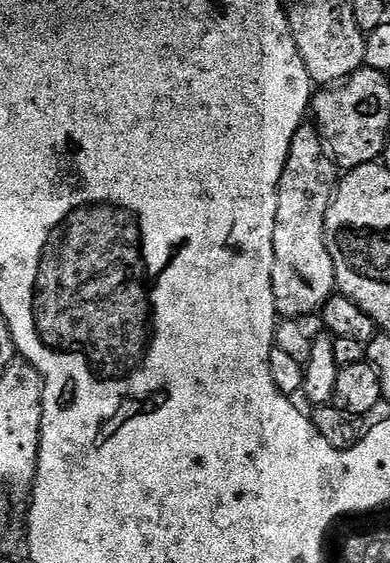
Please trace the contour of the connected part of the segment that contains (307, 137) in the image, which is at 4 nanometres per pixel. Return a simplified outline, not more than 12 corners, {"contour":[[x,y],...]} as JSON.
{"contour":[[303,124],[278,185],[274,303],[317,315],[336,290],[326,213],[340,167]]}

